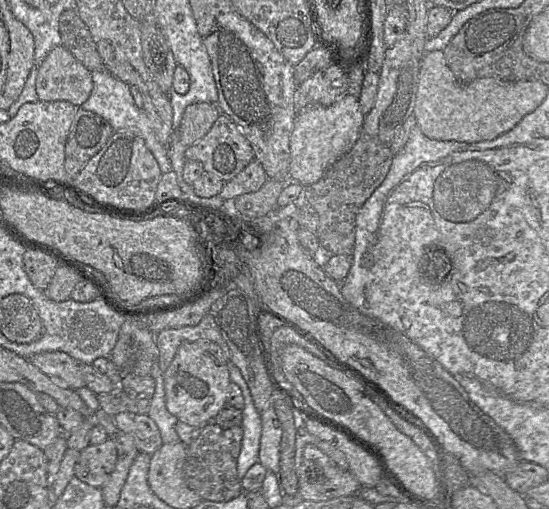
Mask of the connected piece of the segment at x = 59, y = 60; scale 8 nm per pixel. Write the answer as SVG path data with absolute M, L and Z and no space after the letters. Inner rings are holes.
M63 45L53 48L38 67L36 93L40 101L69 101L81 106L92 89L91 71Z

